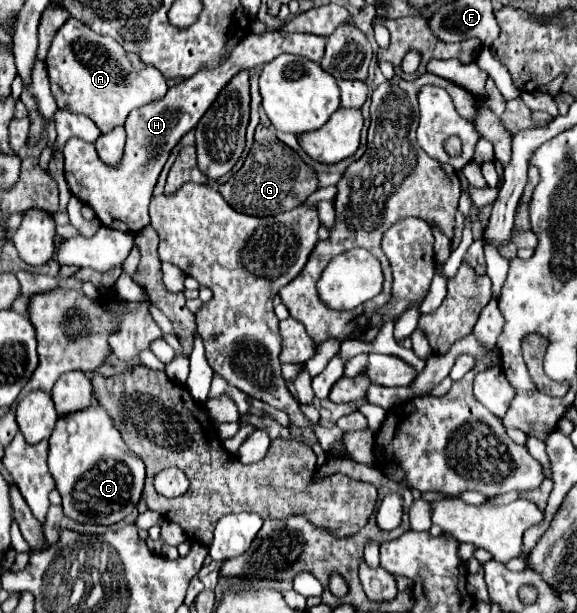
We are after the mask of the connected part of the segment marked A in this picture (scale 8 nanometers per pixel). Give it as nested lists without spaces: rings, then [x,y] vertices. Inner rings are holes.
[[[68,18],[56,32],[46,68],[48,76],[52,70],[50,86],[58,106],[88,116],[102,132],[124,126],[134,108],[162,98],[168,90],[166,80],[160,76],[160,72],[156,72],[156,68],[148,68],[138,56],[124,52],[116,40],[92,32],[76,18]]]

